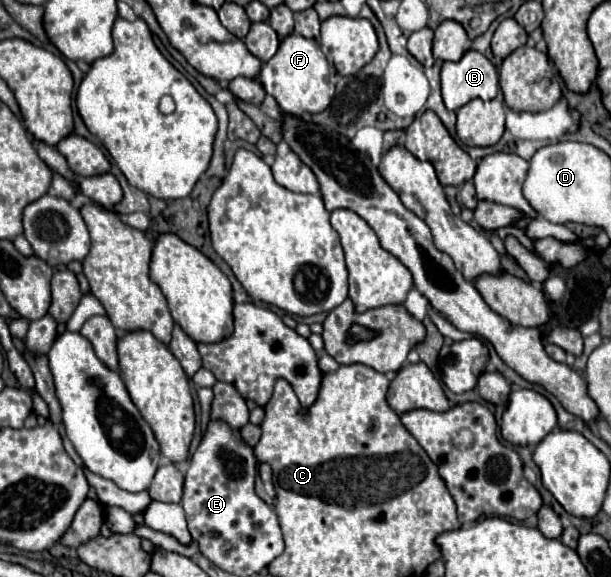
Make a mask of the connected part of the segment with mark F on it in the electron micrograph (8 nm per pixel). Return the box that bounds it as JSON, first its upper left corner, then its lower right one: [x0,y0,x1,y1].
[259,34,335,114]

